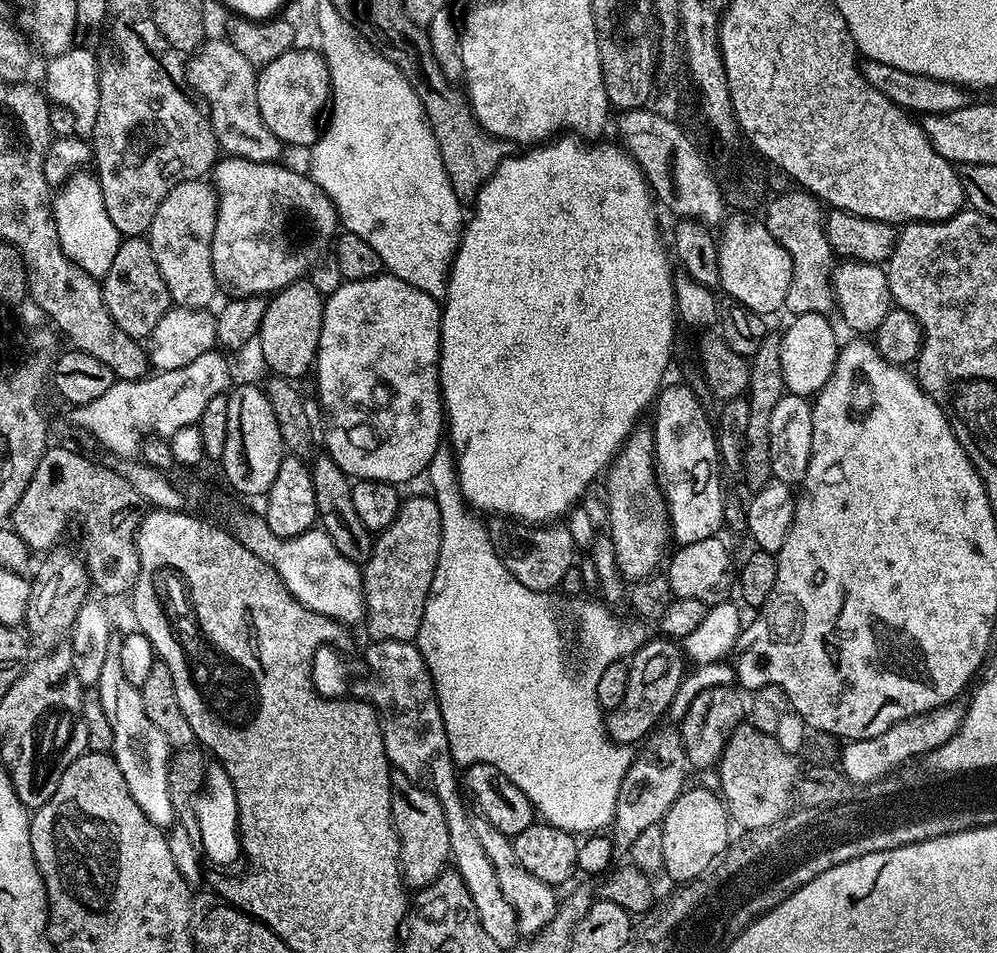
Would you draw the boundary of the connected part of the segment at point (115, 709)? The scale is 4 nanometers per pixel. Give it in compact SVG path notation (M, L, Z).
M116 636L116 644L110 648L110 652L105 651L101 677L96 685L99 697L102 698L103 710L110 721L111 730L114 731L112 755L118 762L118 768L122 770L131 797L152 822L166 828L176 818L170 800L168 780L168 758L172 754L172 748L158 726L147 717L139 689L127 681L122 669L121 652L122 640L120 636Z

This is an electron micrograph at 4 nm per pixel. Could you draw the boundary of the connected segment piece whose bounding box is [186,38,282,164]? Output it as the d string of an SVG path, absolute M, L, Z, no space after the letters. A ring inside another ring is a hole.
M224 38L205 39L186 60L186 82L207 107L219 151L250 162L271 164L281 159L282 145L266 122L262 122L256 97L257 75L257 65L246 62L246 58L242 58L242 54L238 54Z

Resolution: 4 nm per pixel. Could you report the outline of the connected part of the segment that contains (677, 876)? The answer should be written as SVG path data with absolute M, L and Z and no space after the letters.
M685 787L670 806L660 824L662 830L662 858L668 876L675 882L687 882L702 876L702 870L721 852L730 819L724 801L713 789Z

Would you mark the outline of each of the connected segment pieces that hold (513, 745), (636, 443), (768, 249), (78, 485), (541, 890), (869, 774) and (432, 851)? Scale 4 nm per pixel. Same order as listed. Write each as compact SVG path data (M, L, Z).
M442 442L438 446L438 450L434 450L434 458L430 458L427 470L433 486L431 497L435 500L438 512L441 514L441 549L438 550L437 569L434 570L432 588L429 591L428 600L425 602L421 628L415 636L414 643L420 649L436 687L436 697L442 710L442 722L446 726L446 738L452 751L452 759L460 766L469 764L498 766L498 770L502 774L506 774L506 778L510 778L510 782L514 782L514 786L518 786L518 790L522 790L522 794L526 794L526 798L531 802L543 823L552 824L564 832L573 834L599 833L612 823L614 806L618 802L618 790L622 786L622 778L626 778L626 770L632 765L634 752L631 747L613 744L608 739L606 716L596 697L595 686L606 666L610 666L616 661L623 661L629 655L630 648L624 645L624 631L627 630L628 624L622 617L615 616L607 608L609 607L607 603L586 605L584 621L580 624L580 640L584 643L584 652L588 657L584 660L584 669L575 676L568 669L567 662L564 661L564 640L560 637L560 624L552 614L551 606L548 605L549 597L545 593L535 592L522 586L522 582L518 582L518 578L514 578L514 574L510 574L510 570L506 570L506 566L498 558L492 545L493 537L490 535L489 529L486 524L484 528L483 522L479 520L481 517L473 511L462 492L460 475L456 469L456 450L451 443Z
M651 427L632 429L607 469L606 483L609 492L606 532L613 540L617 568L625 581L645 580L659 569L656 567L660 559L661 564L665 559L668 540L670 544L673 535L668 501L656 470L656 437Z
M732 214L723 221L718 232L718 266L720 267L720 288L728 291L727 295L737 304L746 306L750 310L761 314L781 311L784 308L786 290L790 290L790 278L792 277L792 259L779 242L770 234L768 225L763 219L754 217L752 214Z
M52 446L42 454L34 478L30 478L22 498L18 498L10 524L33 553L44 554L59 541L56 539L63 534L68 519L77 516L84 531L82 555L91 587L104 596L127 597L140 573L136 531L145 515L144 499L117 469L115 472L72 448Z
M483 818L473 819L472 825L474 834L477 835L478 842L486 853L486 858L490 859L490 864L494 867L494 874L503 897L515 908L521 933L526 936L536 935L556 913L558 896L553 893L555 891L551 885L542 883L522 866L514 852L511 837L502 834L496 827L490 826L490 822Z
M963 703L944 704L932 711L900 719L884 728L882 734L875 735L874 738L849 741L841 749L841 771L857 785L874 782L880 778L882 780L890 771L899 769L904 764L902 762L910 756L921 757L949 741L960 728L966 712L967 707Z
M393 771L392 824L400 839L400 866L405 881L419 890L445 871L450 860L450 833L446 831L446 814L436 795L416 784L419 783L405 772Z

